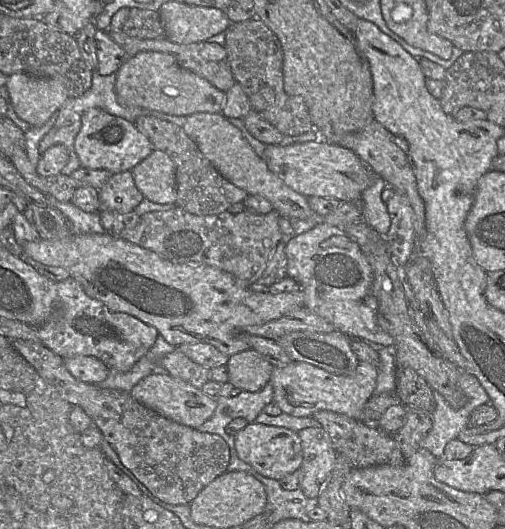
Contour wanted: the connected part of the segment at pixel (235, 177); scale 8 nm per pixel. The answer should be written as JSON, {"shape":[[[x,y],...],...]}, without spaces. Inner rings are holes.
{"shape":[[[195,113],[186,118],[182,127],[184,132],[196,143],[216,170],[248,195],[259,195],[267,199],[280,217],[310,219],[315,220],[316,224],[324,223],[338,228],[363,221],[361,207],[357,203],[341,202],[334,211],[323,216],[315,213],[308,205],[308,198],[292,190],[270,171],[266,162],[253,150],[241,131],[222,113]]]}

